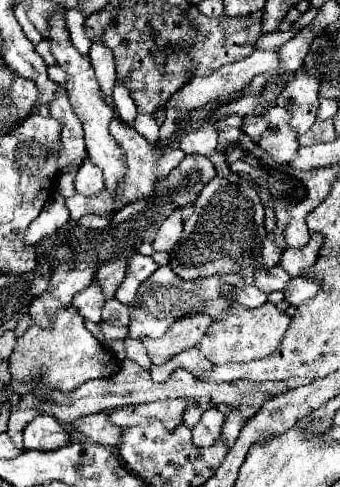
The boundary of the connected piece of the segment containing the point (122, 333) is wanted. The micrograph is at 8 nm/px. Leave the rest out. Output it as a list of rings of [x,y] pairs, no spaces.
[[[100,322],[100,328],[102,328],[102,332],[104,332],[104,336],[106,336],[108,340],[126,338],[126,336],[128,336],[128,326],[114,326],[114,324]]]

